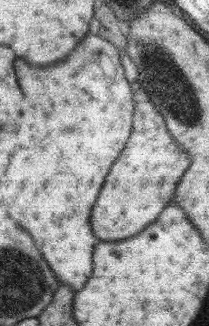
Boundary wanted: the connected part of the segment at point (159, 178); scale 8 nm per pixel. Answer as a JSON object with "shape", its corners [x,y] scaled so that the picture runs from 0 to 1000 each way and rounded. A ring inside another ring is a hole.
{"shape":[[[632,252],[641,282],[641,393],[603,454],[574,485],[545,497],[536,521],[507,540],[507,558],[478,583],[469,613],[440,638],[431,687],[474,736],[603,736],[689,709],[727,690],[775,638],[823,613],[833,583],[909,509],[909,479],[833,442],[833,423],[794,399],[785,362],[708,307],[670,258]]]}

